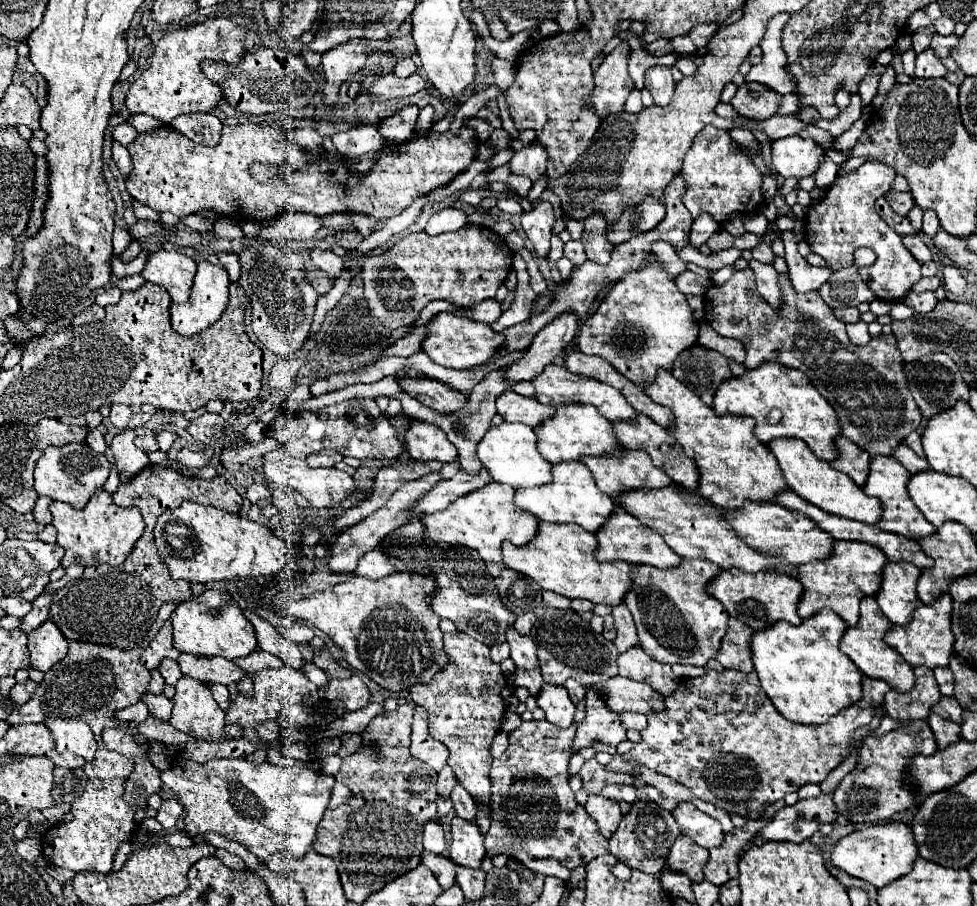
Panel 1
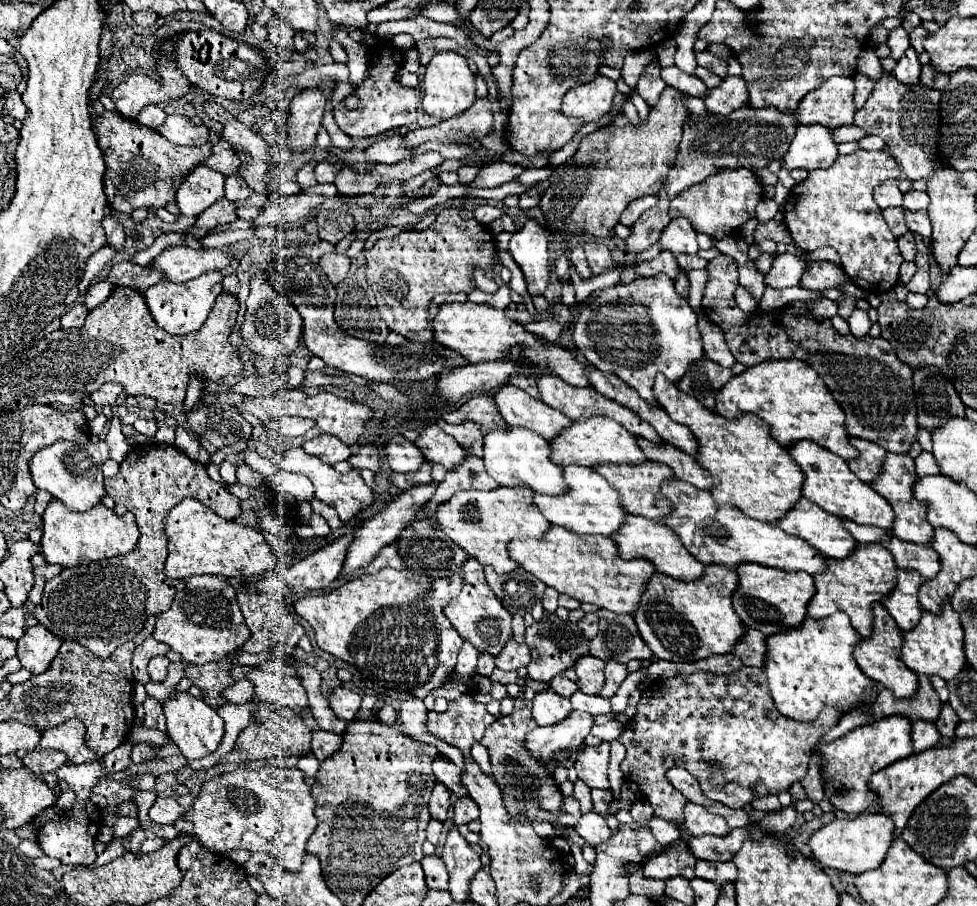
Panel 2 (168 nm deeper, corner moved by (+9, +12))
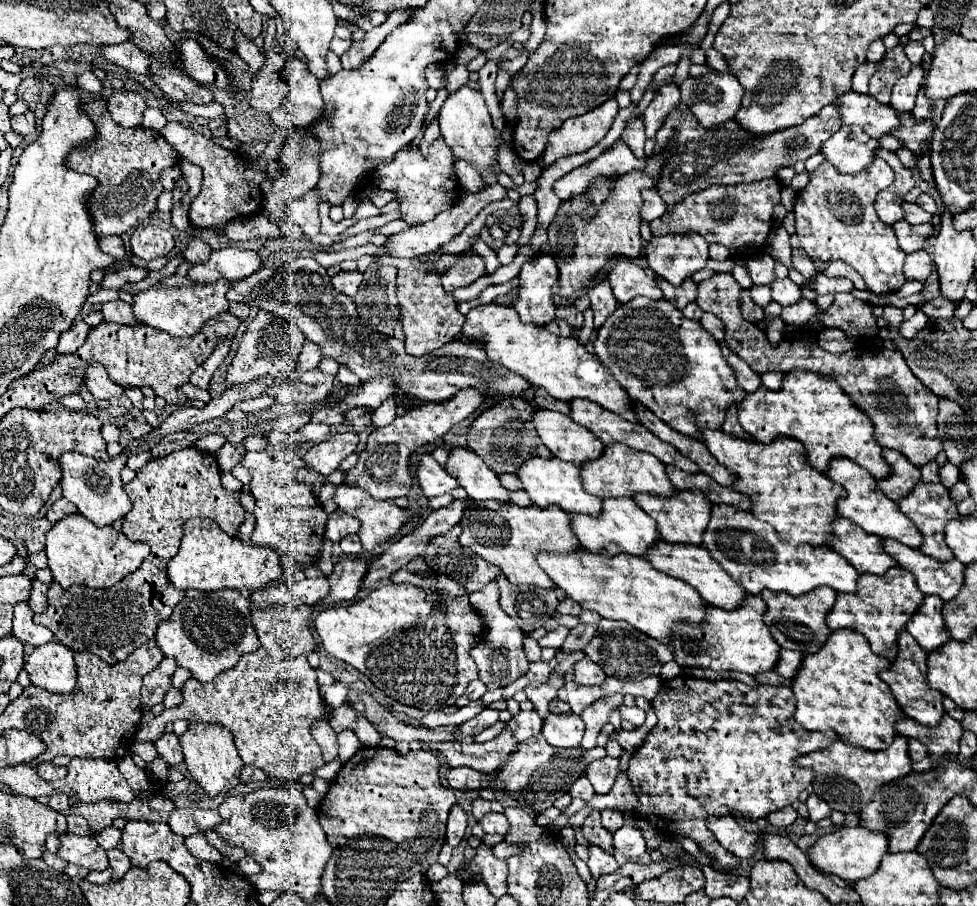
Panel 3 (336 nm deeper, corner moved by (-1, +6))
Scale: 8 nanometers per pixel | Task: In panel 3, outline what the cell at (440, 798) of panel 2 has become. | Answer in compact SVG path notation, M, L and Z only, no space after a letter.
M456 804L452 810L450 810L450 816L448 816L448 832L446 832L446 842L454 848L460 844L460 840L464 838L464 832L466 832L466 814L464 810Z

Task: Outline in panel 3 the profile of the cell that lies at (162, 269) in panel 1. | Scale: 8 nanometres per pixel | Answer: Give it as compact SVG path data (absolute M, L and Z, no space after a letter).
M234 246L212 250L206 264L194 264L188 272L188 278L198 280L200 284L216 282L220 278L236 282L258 272L262 260L254 250L238 250Z

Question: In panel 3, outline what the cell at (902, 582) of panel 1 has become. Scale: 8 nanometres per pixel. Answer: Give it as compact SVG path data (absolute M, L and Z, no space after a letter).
M926 596L920 612L916 612L906 626L906 630L928 654L940 650L950 640L950 632L942 618L942 608L944 602L938 596Z

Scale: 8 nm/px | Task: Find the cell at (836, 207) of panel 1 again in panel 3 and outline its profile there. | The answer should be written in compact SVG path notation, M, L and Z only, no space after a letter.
M882 158L858 174L840 174L830 162L822 162L812 172L808 186L798 192L794 204L796 236L806 254L812 260L842 260L850 264L874 294L892 294L906 282L902 276L906 252L898 248L892 226L882 224L874 210L876 194L892 182L894 172Z

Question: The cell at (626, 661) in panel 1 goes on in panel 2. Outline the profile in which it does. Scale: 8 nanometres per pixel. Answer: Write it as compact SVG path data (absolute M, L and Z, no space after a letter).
M608 660L606 662L606 686L602 688L600 696L610 698L618 690L618 686L622 684L622 680L626 676L628 676L628 666L626 664L618 664L614 660Z

